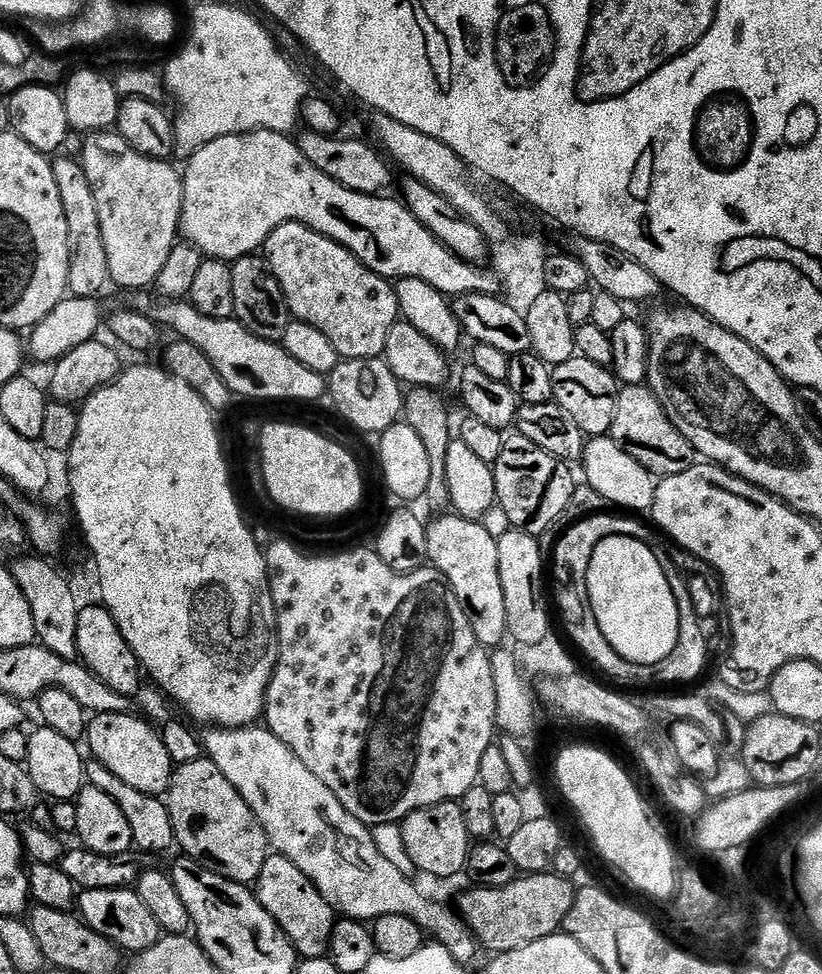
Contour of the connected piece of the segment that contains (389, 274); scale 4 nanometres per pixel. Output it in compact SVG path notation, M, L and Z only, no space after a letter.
M243 132L226 138L214 138L193 156L187 157L188 169L183 169L184 201L180 215L180 232L185 241L200 249L213 260L240 260L259 253L268 235L286 222L298 222L350 250L374 274L389 282L402 278L422 278L434 290L455 298L475 292L495 293L498 288L496 272L456 256L414 216L399 199L387 200L384 194L355 192L334 182L322 170L310 166L299 143L283 132Z

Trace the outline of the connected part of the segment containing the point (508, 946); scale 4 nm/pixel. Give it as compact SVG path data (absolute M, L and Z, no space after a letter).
M524 874L508 885L497 888L469 887L470 890L460 900L458 915L464 921L469 932L481 945L489 948L489 953L499 954L518 950L522 946L530 946L530 942L538 942L538 938L555 936L564 927L566 914L570 914L570 906L574 906L578 888L571 879L555 874Z

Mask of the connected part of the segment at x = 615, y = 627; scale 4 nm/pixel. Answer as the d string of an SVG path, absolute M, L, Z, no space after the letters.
M635 535L608 536L594 550L588 567L588 602L594 610L596 624L602 630L606 642L623 660L631 664L658 665L674 650L678 642L678 602L666 582L666 574L652 552L652 544Z

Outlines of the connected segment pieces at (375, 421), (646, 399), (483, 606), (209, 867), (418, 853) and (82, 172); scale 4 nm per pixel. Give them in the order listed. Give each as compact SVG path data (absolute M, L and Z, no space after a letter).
M346 360L340 364L332 375L327 377L326 388L332 392L332 404L336 412L352 428L360 432L376 432L382 434L390 426L394 426L401 419L404 411L405 389L400 380L394 378L390 366L383 360Z
M624 386L619 389L614 406L614 416L610 435L634 462L642 462L646 470L657 478L682 474L697 463L694 446L682 438L682 434L670 422L670 418L660 405L660 400L647 386Z
M440 514L435 519L433 524L427 525L427 563L444 577L454 598L458 598L458 606L462 606L470 622L470 630L474 630L474 638L478 638L483 648L499 649L503 645L500 643L508 636L508 623L506 622L506 598L502 598L502 578L498 574L497 540L486 531L480 520L467 520L466 517L455 514Z
M201 758L179 765L172 773L171 782L168 783L166 803L170 810L170 822L174 822L176 844L184 851L181 853L187 859L197 860L207 871L217 872L228 880L249 886L255 885L258 874L262 874L262 866L270 854L268 836L248 803L242 798L242 794L238 794L238 790L230 786L226 774L218 770L214 761Z
M459 803L435 804L414 810L404 817L400 829L402 842L406 842L406 854L410 854L410 862L414 862L417 873L425 872L428 876L448 880L467 869L470 837Z
M60 154L52 160L52 169L54 170L54 182L58 182L58 195L62 198L62 211L66 214L66 230L68 231L68 241L70 242L70 274L68 275L68 290L73 296L99 297L99 292L104 287L109 287L110 277L108 275L108 263L106 262L106 242L102 242L102 222L98 222L98 205L94 203L94 190L90 190L90 178L86 178L86 170L79 159L71 160L70 157Z

